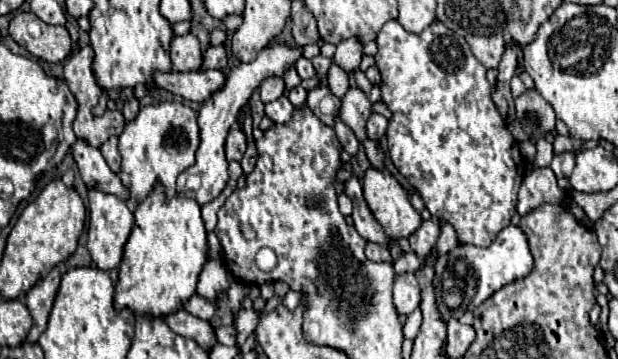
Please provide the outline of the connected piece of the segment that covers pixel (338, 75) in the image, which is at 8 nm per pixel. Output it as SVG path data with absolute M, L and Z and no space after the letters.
M332 64L330 70L328 70L328 88L338 98L342 98L346 88L348 88L348 76L346 76L346 72L340 66L336 66L336 64Z

